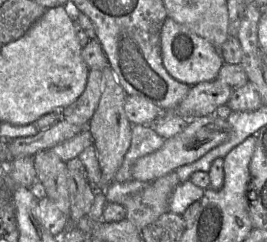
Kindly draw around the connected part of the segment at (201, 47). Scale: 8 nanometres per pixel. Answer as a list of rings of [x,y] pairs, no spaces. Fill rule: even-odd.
[[[169,17],[163,24],[160,39],[163,65],[174,79],[189,86],[217,79],[224,62],[219,51],[206,39]]]

